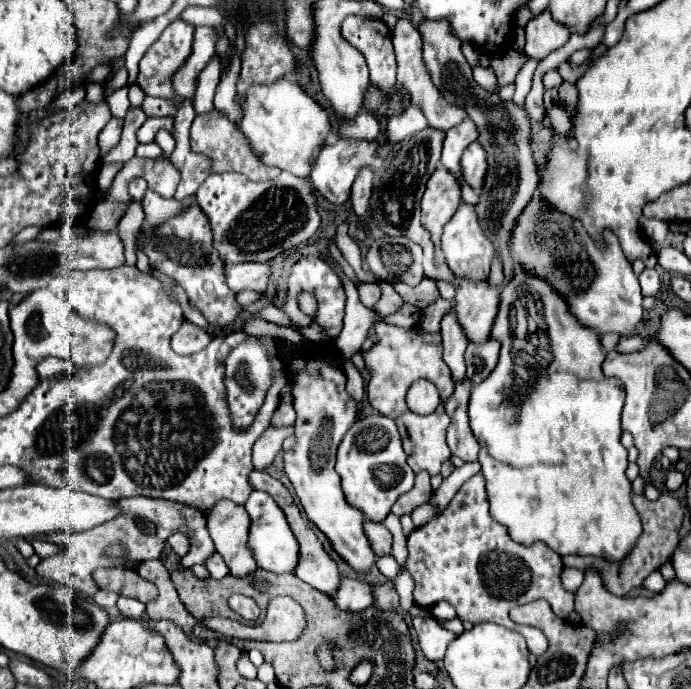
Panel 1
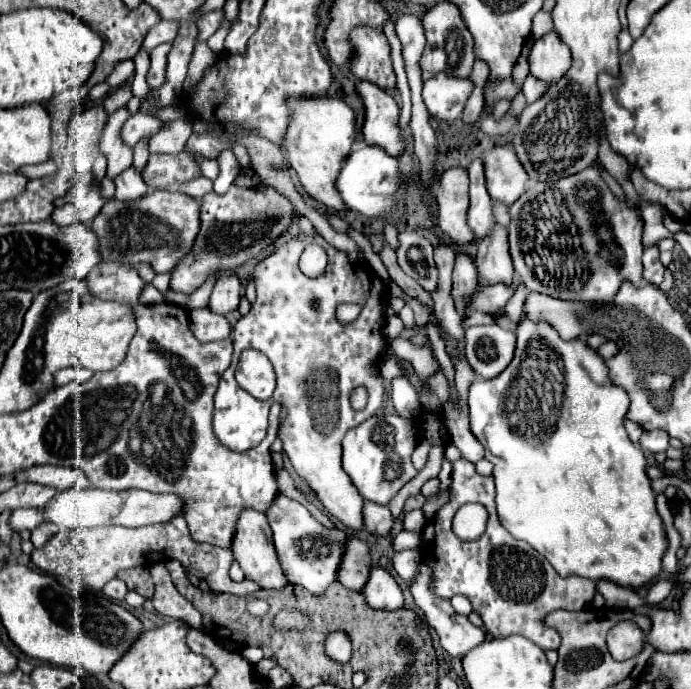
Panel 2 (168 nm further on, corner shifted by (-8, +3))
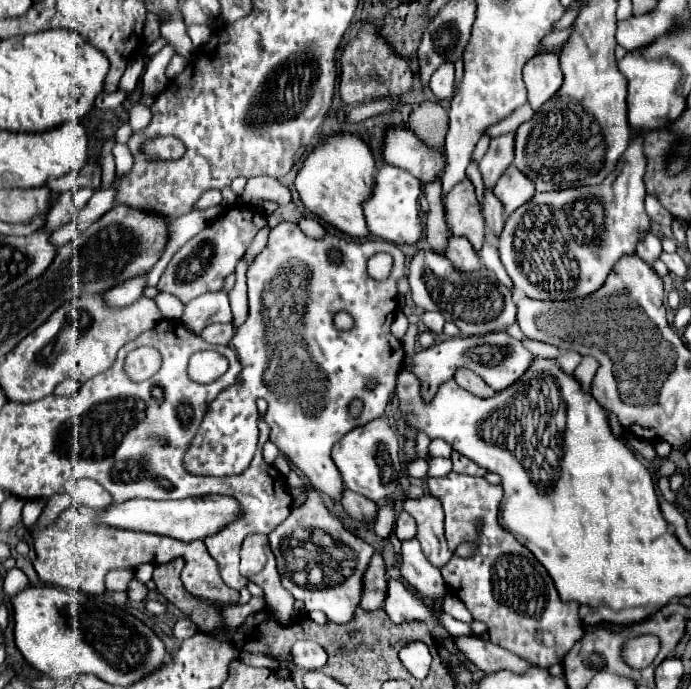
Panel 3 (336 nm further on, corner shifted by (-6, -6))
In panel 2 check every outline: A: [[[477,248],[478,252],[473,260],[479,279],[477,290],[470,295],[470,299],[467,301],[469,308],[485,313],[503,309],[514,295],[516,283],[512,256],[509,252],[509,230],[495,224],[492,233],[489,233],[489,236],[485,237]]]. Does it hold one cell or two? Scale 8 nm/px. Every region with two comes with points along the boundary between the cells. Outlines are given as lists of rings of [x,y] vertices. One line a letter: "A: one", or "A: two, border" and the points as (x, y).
A: two, border (514, 285), (498, 282), (477, 288)

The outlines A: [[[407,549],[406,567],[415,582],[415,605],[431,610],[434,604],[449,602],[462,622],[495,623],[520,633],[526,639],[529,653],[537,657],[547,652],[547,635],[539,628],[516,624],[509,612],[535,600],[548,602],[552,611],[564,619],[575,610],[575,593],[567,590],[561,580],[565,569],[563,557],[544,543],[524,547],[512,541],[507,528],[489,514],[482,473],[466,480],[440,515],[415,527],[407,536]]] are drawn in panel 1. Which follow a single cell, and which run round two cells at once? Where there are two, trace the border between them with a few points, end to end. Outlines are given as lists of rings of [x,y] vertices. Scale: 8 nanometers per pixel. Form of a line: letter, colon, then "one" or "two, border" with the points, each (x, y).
A: one

